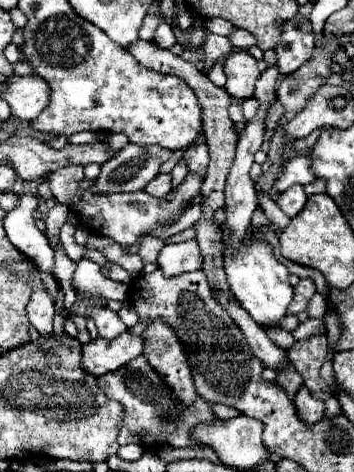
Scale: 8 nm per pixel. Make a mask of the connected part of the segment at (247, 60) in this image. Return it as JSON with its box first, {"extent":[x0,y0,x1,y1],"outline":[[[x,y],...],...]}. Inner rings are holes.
{"extent":[224,51,260,99],"outline":[[[232,51],[224,61],[226,91],[236,99],[250,99],[254,95],[254,85],[260,77],[258,63],[248,51]]]}

